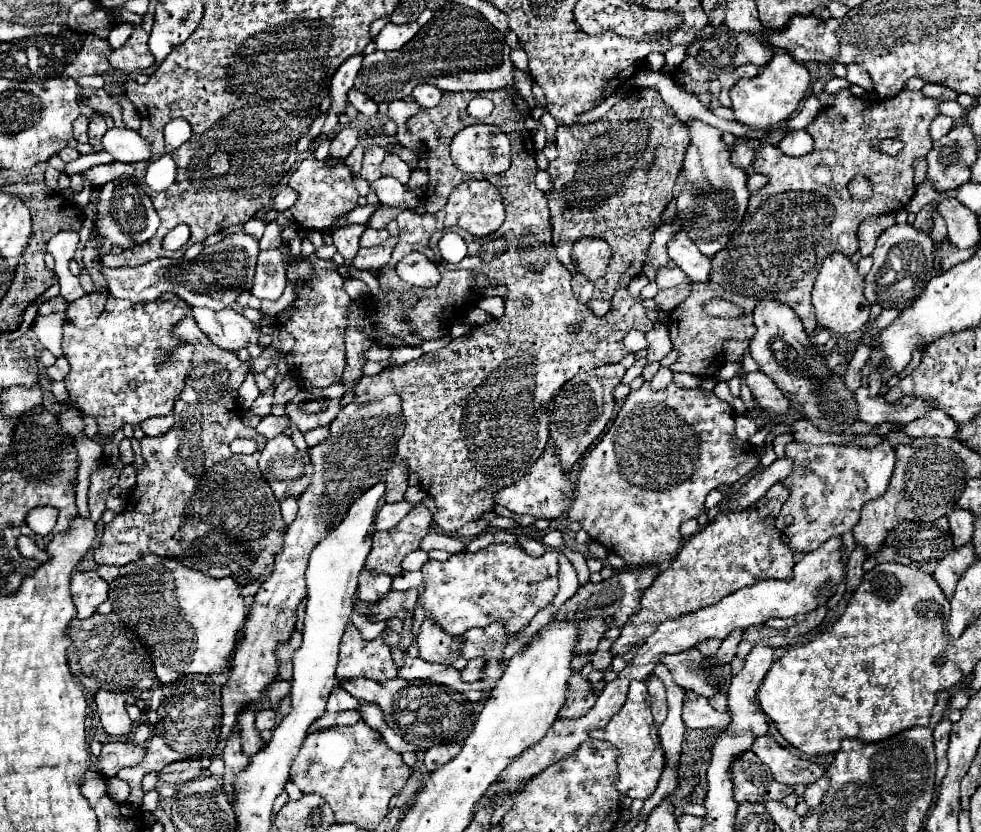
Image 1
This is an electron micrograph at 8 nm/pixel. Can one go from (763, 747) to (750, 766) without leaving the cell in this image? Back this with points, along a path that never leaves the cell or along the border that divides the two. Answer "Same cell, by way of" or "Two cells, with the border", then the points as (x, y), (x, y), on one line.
Two cells, with the border (751, 750), (757, 755), (757, 758), (760, 758), (760, 761), (765, 766), (768, 766), (772, 777), (776, 781), (793, 787)

